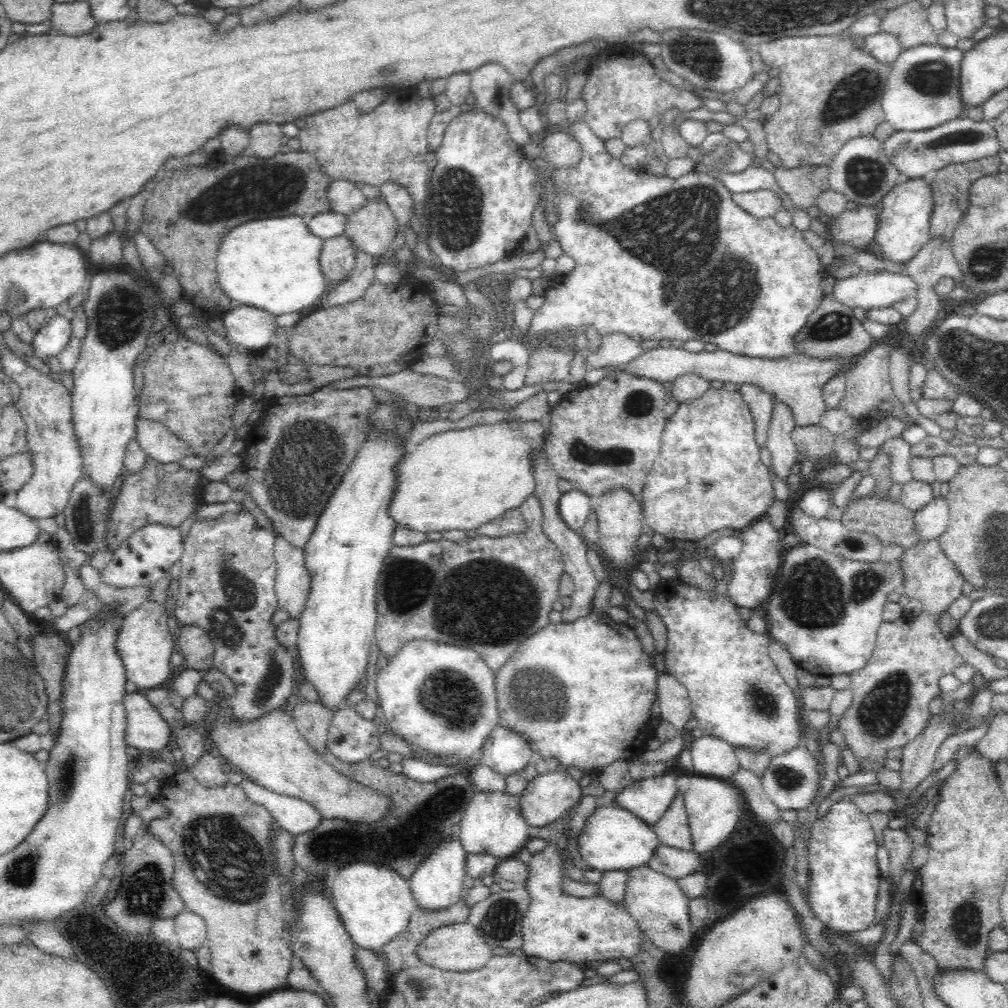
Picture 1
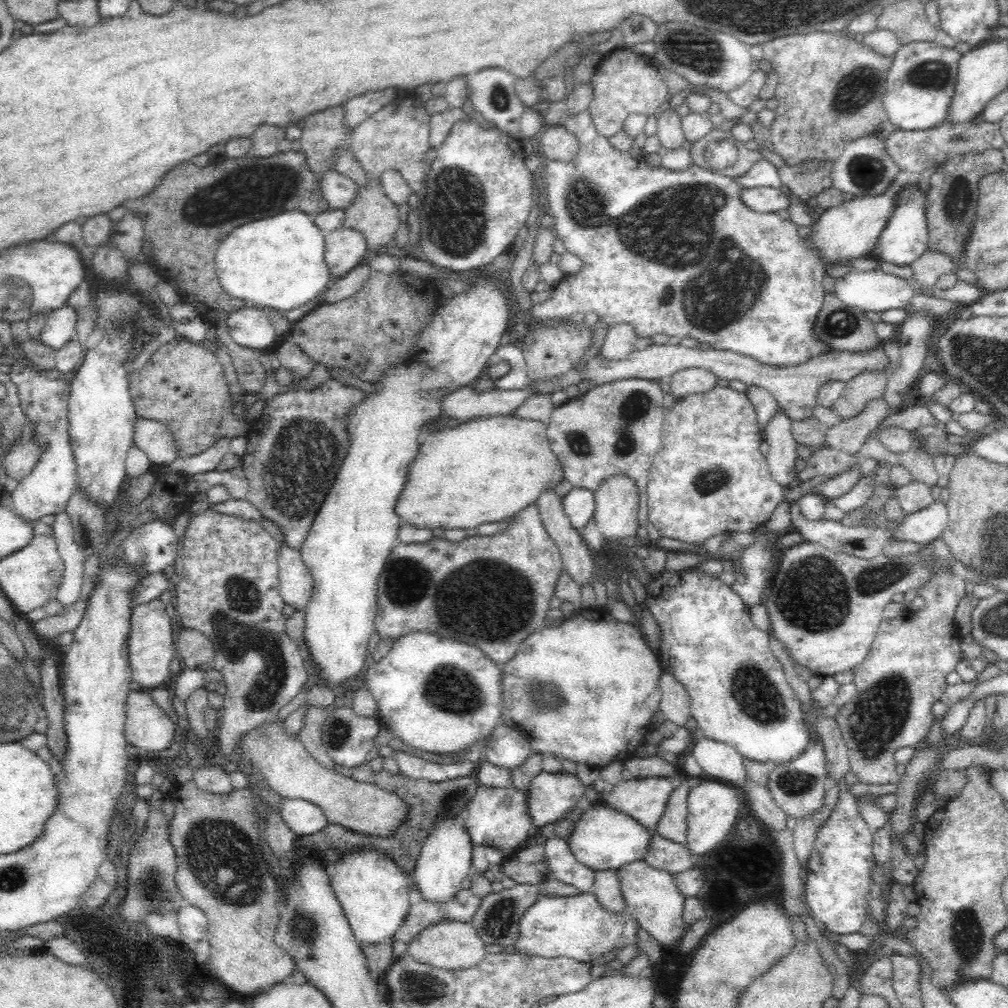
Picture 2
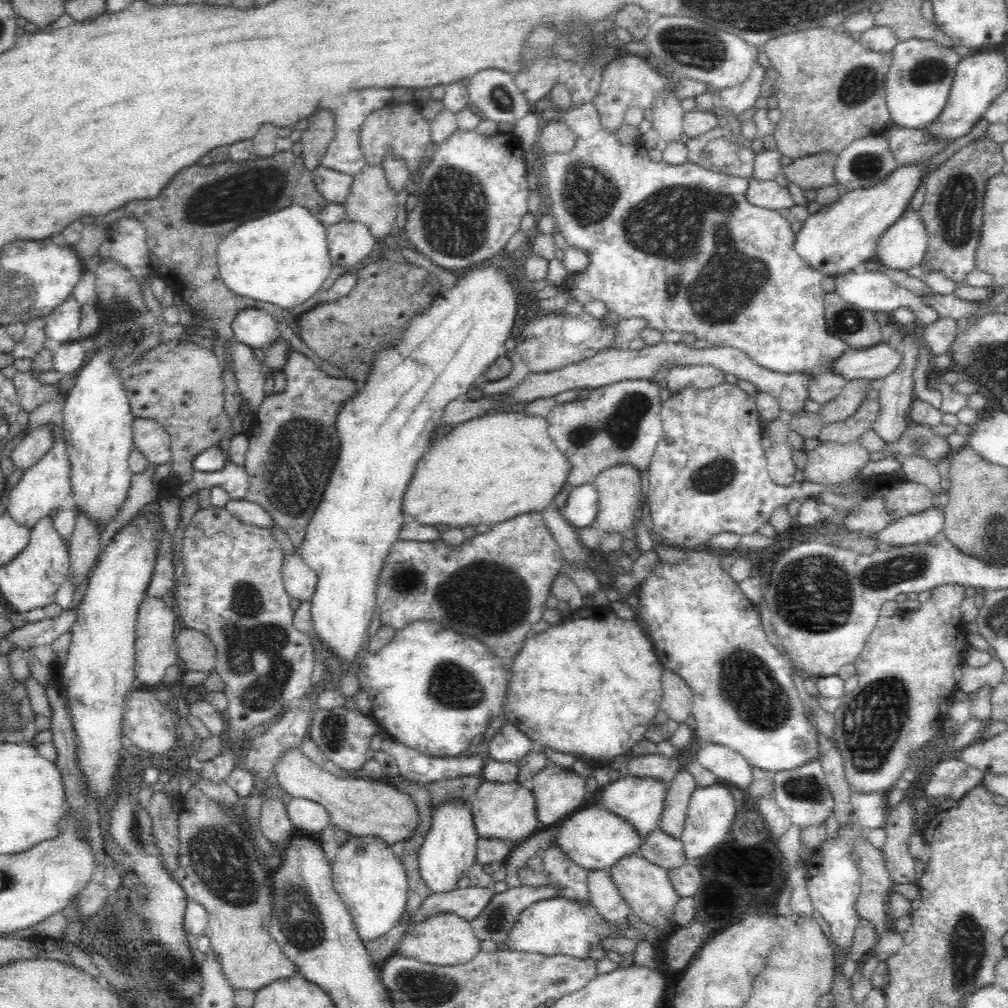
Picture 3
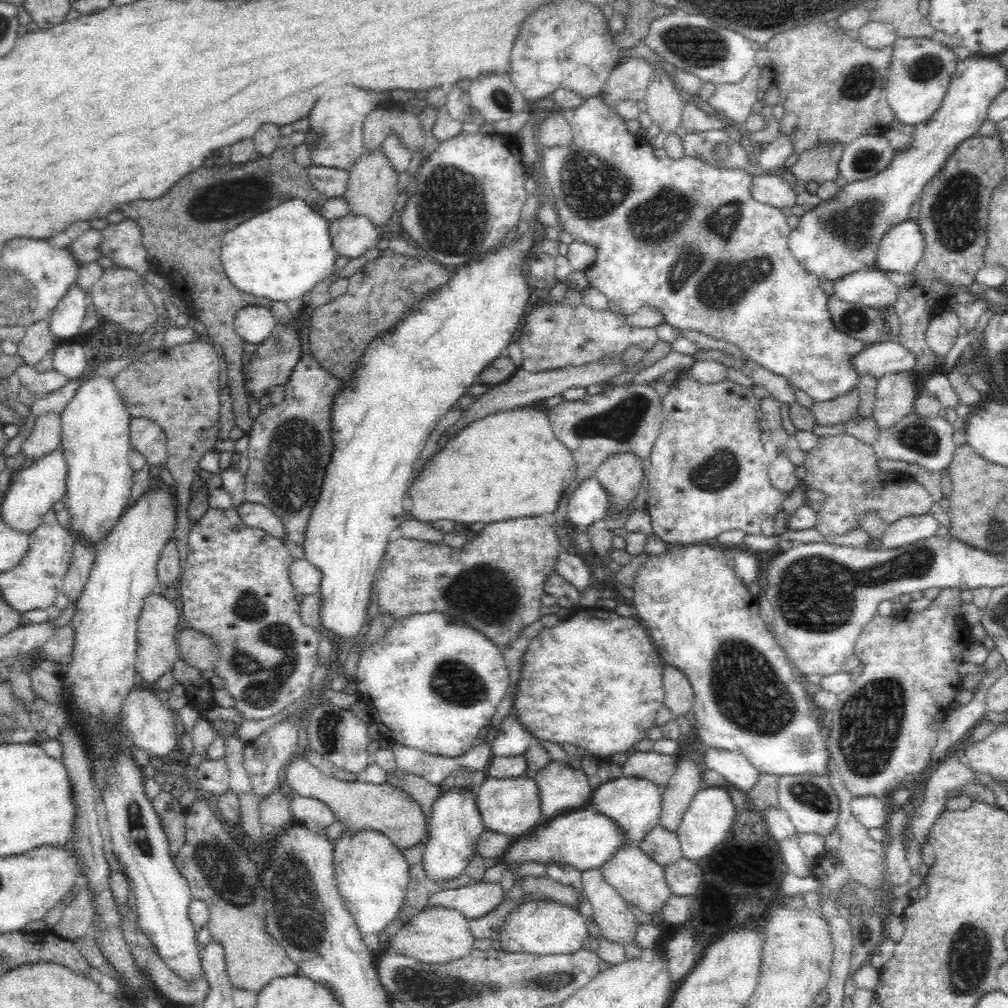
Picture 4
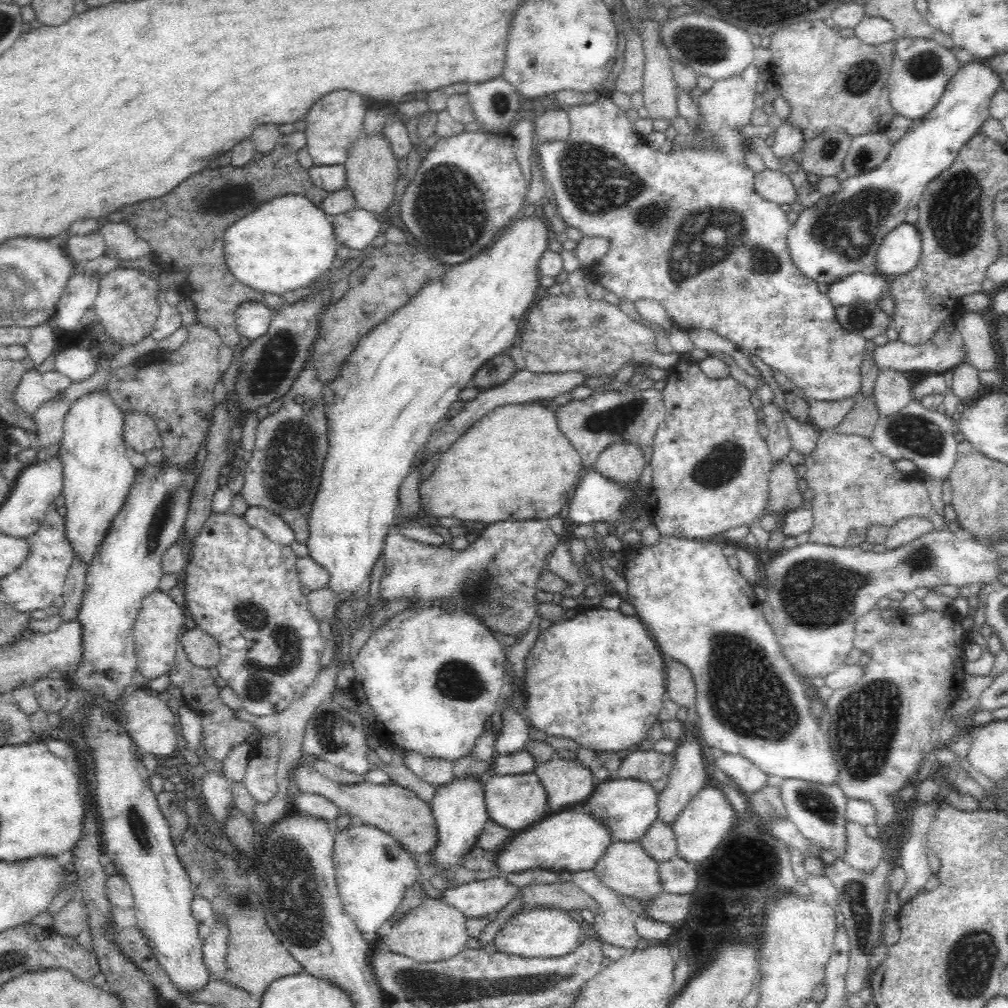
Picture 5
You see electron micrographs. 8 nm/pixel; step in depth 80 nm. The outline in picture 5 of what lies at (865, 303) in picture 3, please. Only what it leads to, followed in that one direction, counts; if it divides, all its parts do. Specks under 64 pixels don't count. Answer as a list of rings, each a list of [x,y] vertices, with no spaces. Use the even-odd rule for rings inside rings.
[[[871,269],[834,281],[827,295],[834,306],[846,306],[853,302],[878,302],[889,292],[890,279]]]

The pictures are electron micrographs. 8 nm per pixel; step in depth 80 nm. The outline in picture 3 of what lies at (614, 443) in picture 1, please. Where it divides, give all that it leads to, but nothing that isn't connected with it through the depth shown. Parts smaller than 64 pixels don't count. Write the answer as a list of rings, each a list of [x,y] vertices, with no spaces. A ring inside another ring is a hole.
[[[628,379],[608,384],[589,391],[588,398],[575,399],[573,402],[557,405],[547,418],[547,432],[554,446],[566,456],[570,464],[568,484],[573,487],[595,484],[597,476],[614,466],[632,466],[637,472],[644,473],[649,469],[654,458],[658,441],[662,438],[661,420],[662,398],[659,384],[651,379]]]

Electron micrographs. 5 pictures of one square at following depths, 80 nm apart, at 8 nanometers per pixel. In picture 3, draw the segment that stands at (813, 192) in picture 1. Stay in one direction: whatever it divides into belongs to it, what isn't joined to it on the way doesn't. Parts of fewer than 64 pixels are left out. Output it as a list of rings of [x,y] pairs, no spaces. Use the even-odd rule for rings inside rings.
[[[834,153],[803,156],[783,166],[781,172],[790,184],[802,191],[820,190],[823,186],[837,185],[833,173],[837,158]]]

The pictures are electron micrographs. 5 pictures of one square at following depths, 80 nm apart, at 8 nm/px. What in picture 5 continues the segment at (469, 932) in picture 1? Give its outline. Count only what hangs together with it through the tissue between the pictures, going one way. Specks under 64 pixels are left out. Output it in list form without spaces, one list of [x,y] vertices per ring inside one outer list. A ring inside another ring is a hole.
[[[428,897],[424,904],[404,915],[390,930],[379,939],[380,947],[403,954],[416,962],[440,962],[468,949],[470,936],[466,926],[467,918],[454,906],[450,907],[439,900]]]

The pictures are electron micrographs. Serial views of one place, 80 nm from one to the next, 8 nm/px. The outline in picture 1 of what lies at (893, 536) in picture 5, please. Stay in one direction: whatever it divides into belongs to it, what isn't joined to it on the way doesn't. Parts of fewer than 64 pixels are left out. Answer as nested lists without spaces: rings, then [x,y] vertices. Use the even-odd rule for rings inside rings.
[[[936,497],[932,502],[915,511],[916,533],[922,541],[939,539],[949,524],[949,506],[947,500]]]

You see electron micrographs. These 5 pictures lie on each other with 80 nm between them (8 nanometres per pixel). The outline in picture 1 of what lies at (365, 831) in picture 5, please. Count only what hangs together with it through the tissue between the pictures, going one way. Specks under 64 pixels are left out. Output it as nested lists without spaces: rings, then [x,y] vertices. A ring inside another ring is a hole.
[[[352,862],[337,873],[332,890],[335,910],[357,948],[380,950],[404,932],[417,910],[408,880],[386,866],[368,862]]]

